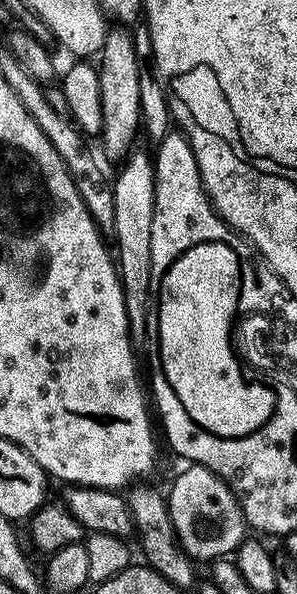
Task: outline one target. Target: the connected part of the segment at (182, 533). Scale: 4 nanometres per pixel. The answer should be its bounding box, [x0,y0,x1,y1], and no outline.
[166,463,247,560]

